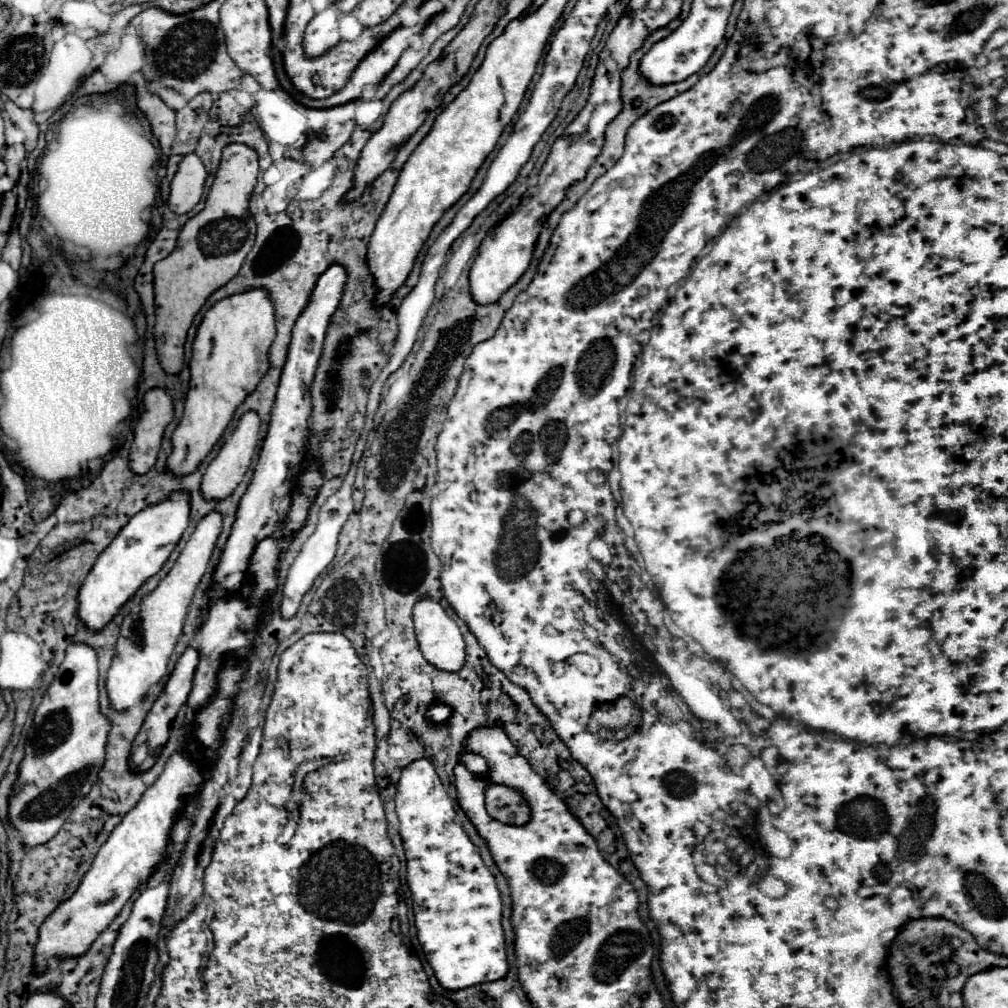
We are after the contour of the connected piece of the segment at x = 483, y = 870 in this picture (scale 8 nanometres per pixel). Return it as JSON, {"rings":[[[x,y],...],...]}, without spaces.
{"rings":[[[415,760],[407,768],[403,768],[401,778],[397,782],[395,804],[401,824],[399,832],[407,858],[407,884],[415,904],[413,912],[417,938],[423,946],[423,952],[427,954],[427,960],[439,984],[447,990],[461,990],[467,986],[505,978],[509,972],[509,962],[501,928],[503,904],[497,882],[489,868],[483,864],[479,848],[469,840],[461,824],[455,822],[455,802],[445,792],[443,782],[437,776],[433,764],[429,764],[429,760]]]}

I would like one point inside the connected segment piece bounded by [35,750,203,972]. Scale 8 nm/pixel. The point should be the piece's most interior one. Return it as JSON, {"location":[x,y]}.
{"location":[138,844]}

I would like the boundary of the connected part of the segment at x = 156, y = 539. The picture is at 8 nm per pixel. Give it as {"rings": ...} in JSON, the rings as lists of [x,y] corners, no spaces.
{"rings":[[[171,492],[161,504],[151,504],[137,512],[117,534],[117,538],[99,554],[79,590],[79,618],[91,630],[101,630],[119,608],[139,590],[139,586],[157,574],[175,550],[179,538],[189,526],[189,494]]]}

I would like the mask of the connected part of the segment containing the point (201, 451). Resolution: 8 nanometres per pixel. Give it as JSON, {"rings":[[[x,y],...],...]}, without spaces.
{"rings":[[[249,288],[213,304],[197,328],[193,358],[189,364],[191,382],[185,398],[185,412],[173,432],[173,452],[167,470],[191,474],[211,452],[231,422],[235,408],[255,390],[269,370],[267,354],[275,340],[275,308],[265,288]]]}

